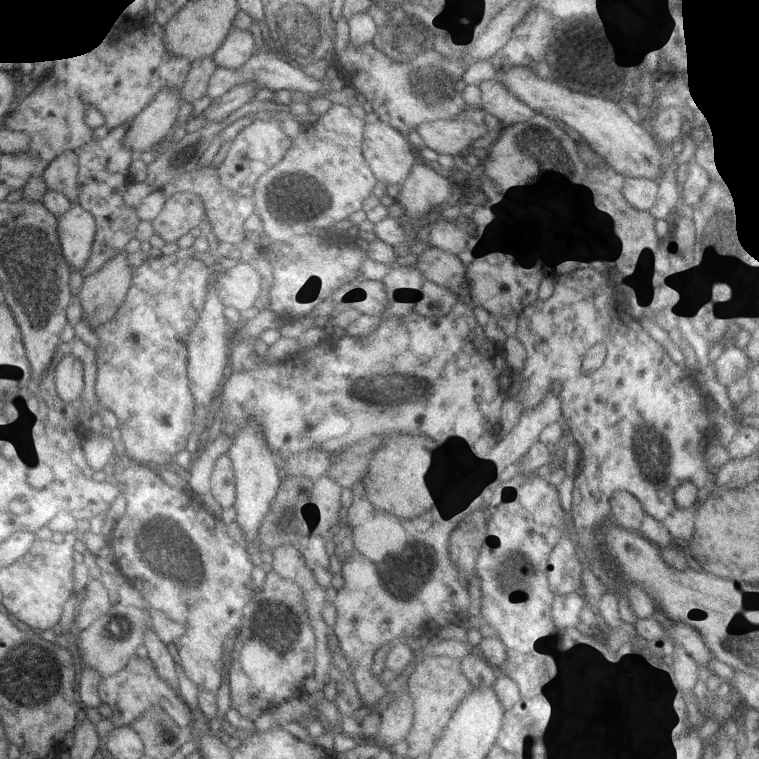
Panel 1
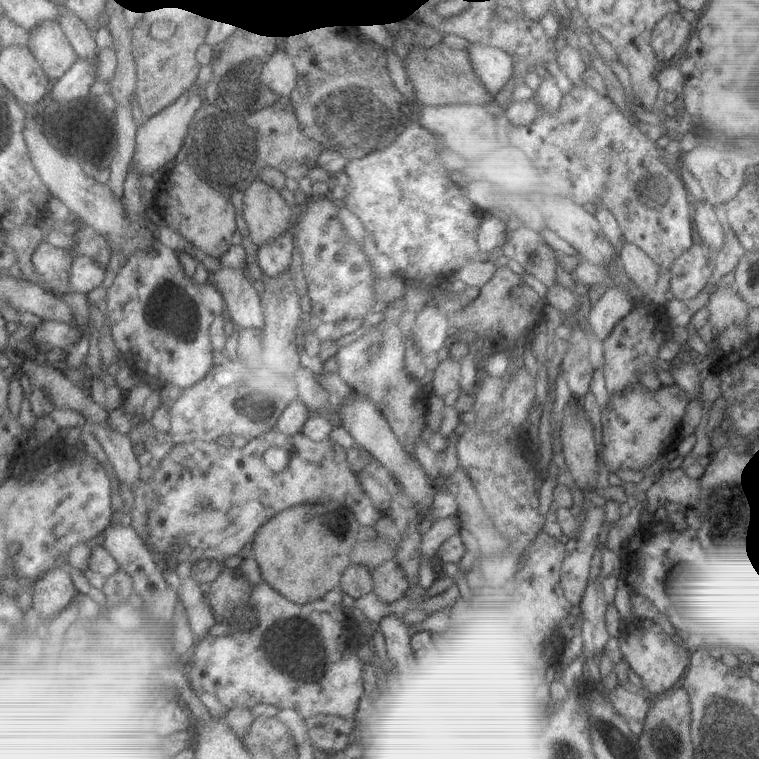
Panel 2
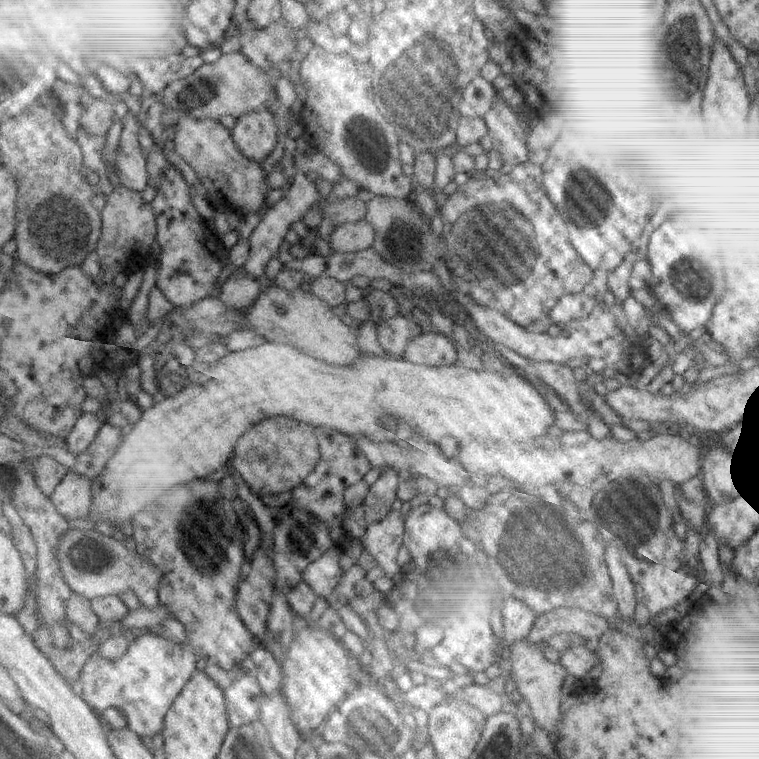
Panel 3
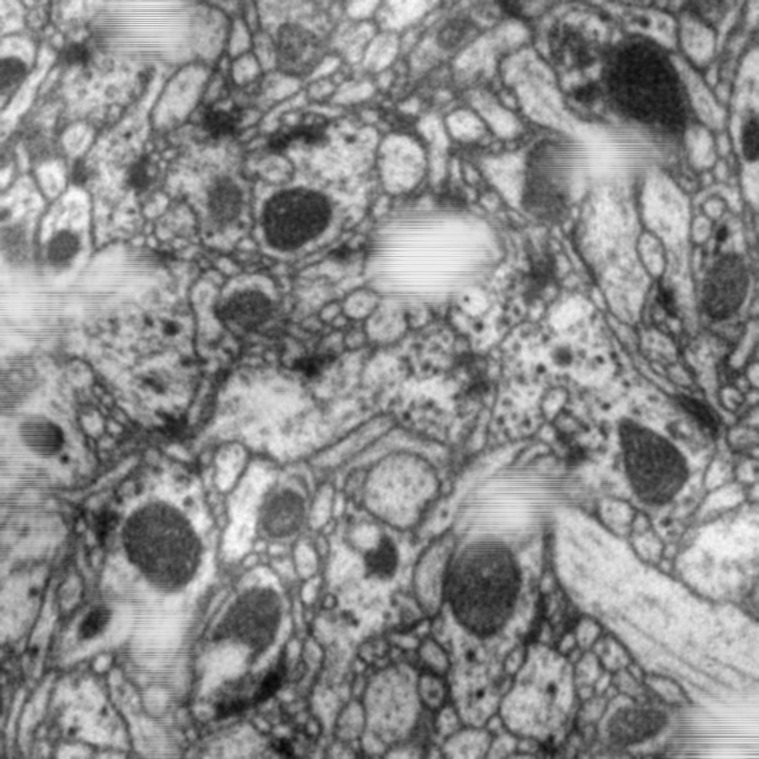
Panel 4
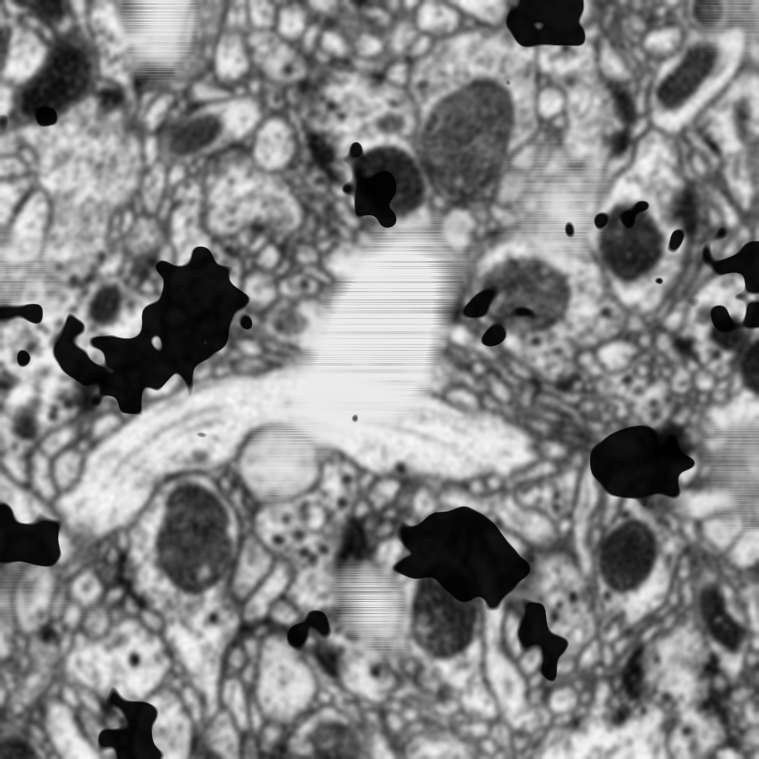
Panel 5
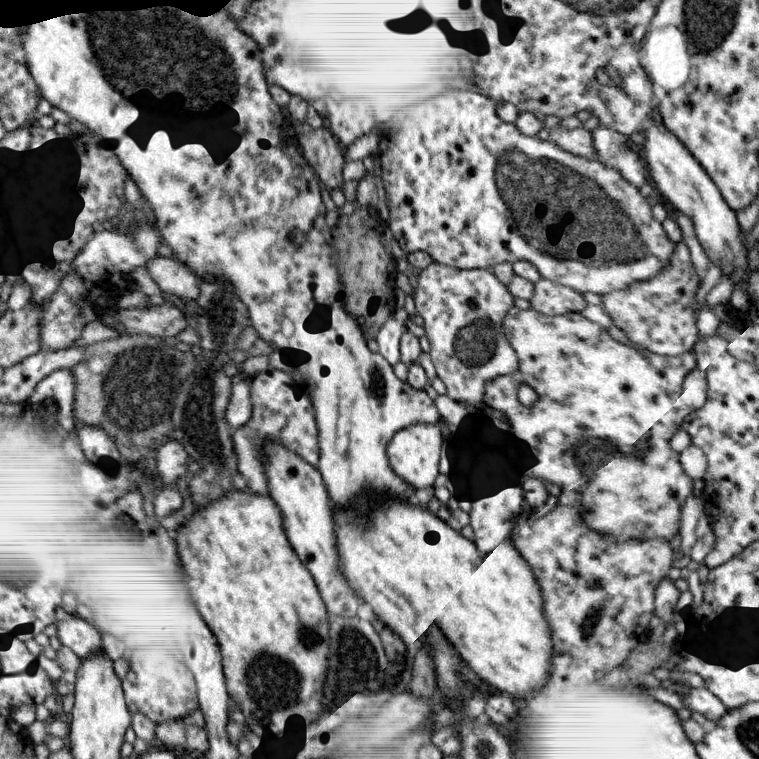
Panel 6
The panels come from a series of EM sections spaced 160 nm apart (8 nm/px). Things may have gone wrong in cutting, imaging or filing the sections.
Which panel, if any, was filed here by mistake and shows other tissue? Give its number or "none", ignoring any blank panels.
6

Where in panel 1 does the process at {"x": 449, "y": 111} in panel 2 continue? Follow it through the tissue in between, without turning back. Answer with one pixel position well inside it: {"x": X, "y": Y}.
{"x": 236, "y": 49}

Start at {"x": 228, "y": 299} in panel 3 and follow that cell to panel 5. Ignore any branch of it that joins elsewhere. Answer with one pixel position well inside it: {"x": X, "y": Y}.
{"x": 259, "y": 291}

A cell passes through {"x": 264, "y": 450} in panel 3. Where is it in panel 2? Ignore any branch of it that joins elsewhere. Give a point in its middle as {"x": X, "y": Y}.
{"x": 303, "y": 551}

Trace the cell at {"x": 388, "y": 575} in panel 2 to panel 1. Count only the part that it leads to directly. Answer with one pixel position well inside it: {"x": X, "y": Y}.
{"x": 313, "y": 548}

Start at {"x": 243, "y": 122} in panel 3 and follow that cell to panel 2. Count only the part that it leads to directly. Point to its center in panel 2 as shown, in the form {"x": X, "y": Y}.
{"x": 264, "y": 212}

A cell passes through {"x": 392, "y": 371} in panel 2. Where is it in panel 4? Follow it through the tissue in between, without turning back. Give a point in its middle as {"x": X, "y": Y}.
{"x": 329, "y": 281}

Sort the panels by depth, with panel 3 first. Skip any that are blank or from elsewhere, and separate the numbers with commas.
3, 5, 4, 1, 2

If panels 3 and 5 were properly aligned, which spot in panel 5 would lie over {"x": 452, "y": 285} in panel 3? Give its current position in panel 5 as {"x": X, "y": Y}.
{"x": 476, "y": 327}

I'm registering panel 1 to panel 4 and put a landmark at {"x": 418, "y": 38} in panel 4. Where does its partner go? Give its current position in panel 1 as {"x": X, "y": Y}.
{"x": 389, "y": 38}

